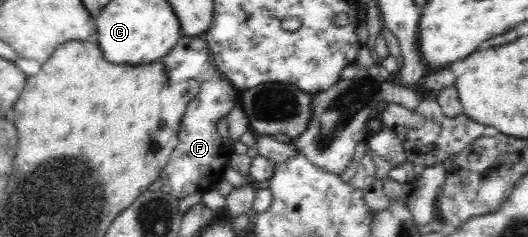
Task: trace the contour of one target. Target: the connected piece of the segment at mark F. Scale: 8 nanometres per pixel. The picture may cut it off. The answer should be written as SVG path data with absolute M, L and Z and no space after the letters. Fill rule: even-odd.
M203 37L182 38L180 43L162 57L161 62L169 85L183 84L188 79L195 79L199 83L198 93L186 103L186 111L180 119L178 143L173 146L169 161L158 177L161 181L160 190L180 200L189 193L204 194L224 177L233 153L231 147L223 143L217 132L217 125L221 119L227 119L233 107L237 107L239 92L217 69Z

